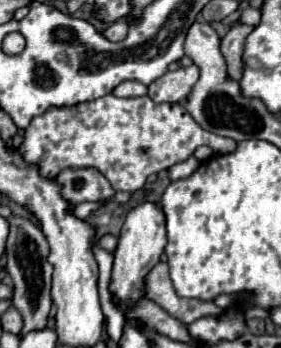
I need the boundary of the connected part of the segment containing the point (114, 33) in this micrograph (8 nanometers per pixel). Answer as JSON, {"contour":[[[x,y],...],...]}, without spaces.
{"contour":[[[119,19],[119,21],[111,23],[103,35],[105,35],[109,41],[123,41],[123,39],[127,37],[127,29],[129,29],[127,21],[125,21],[125,19]]]}

